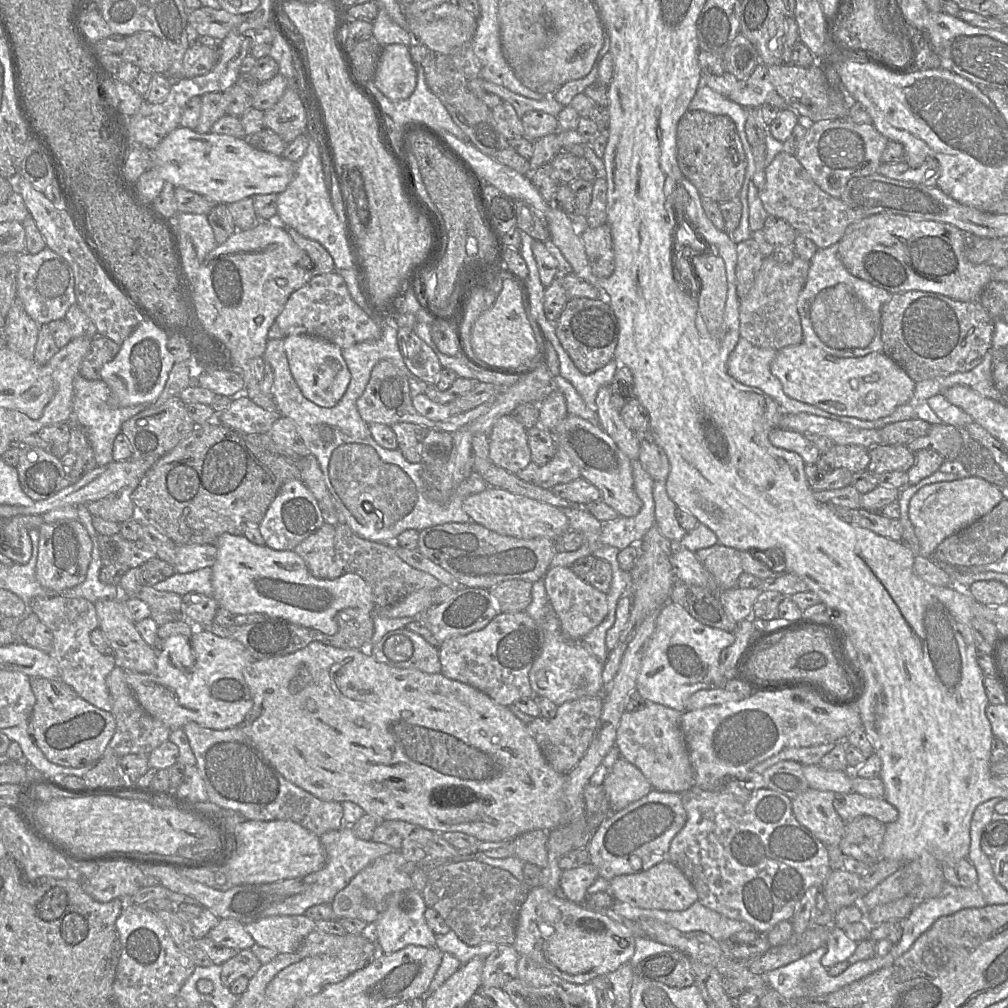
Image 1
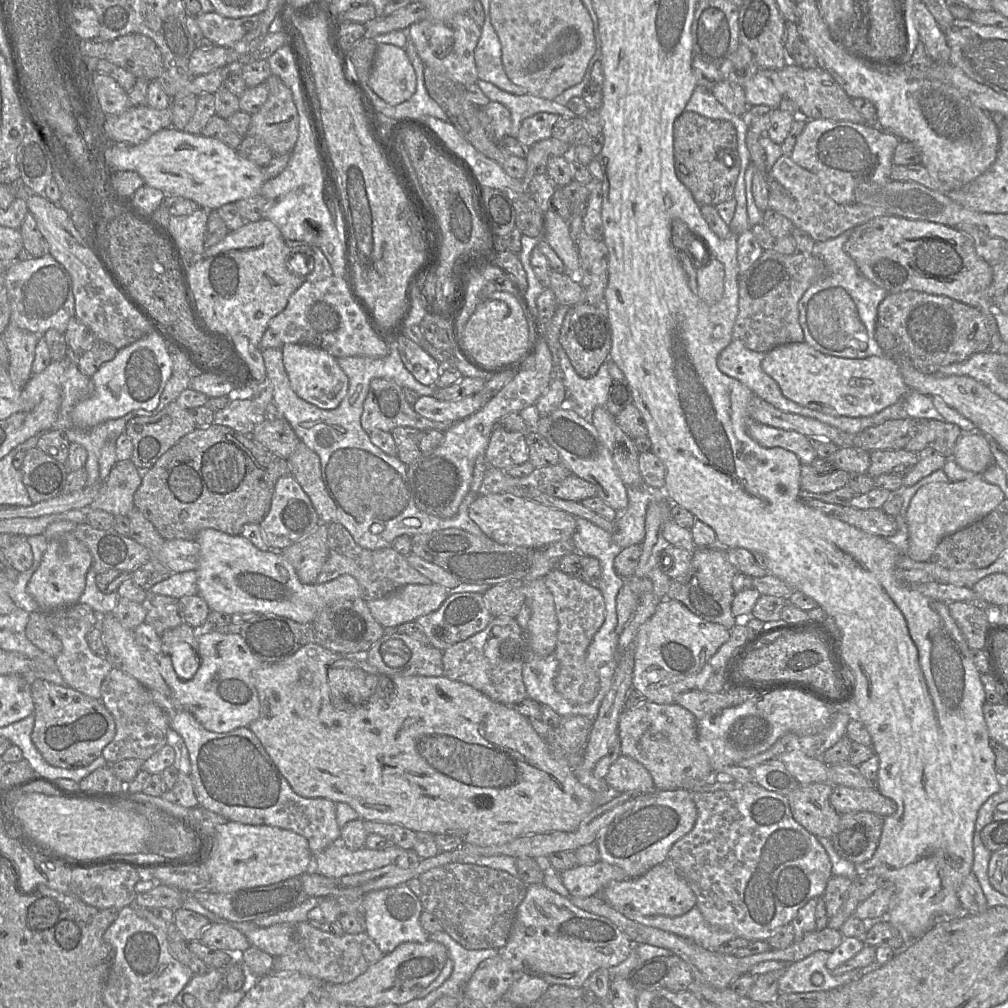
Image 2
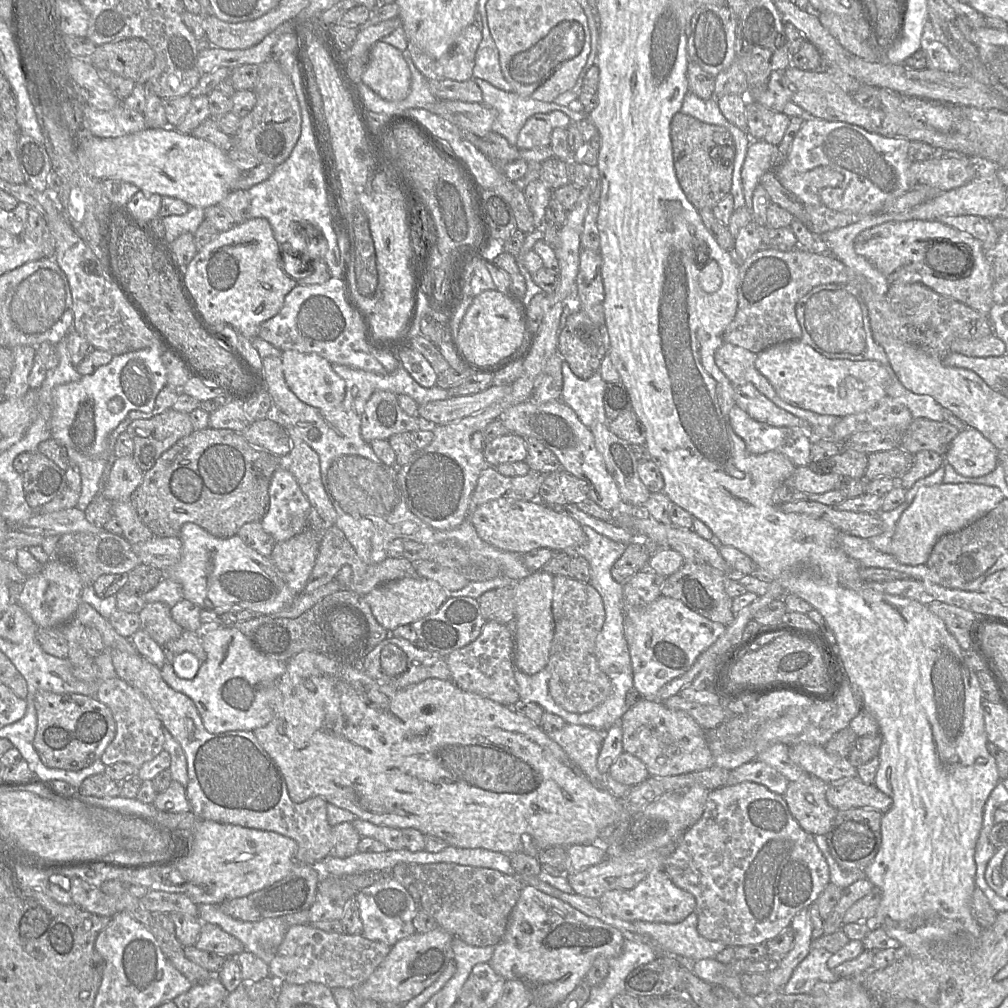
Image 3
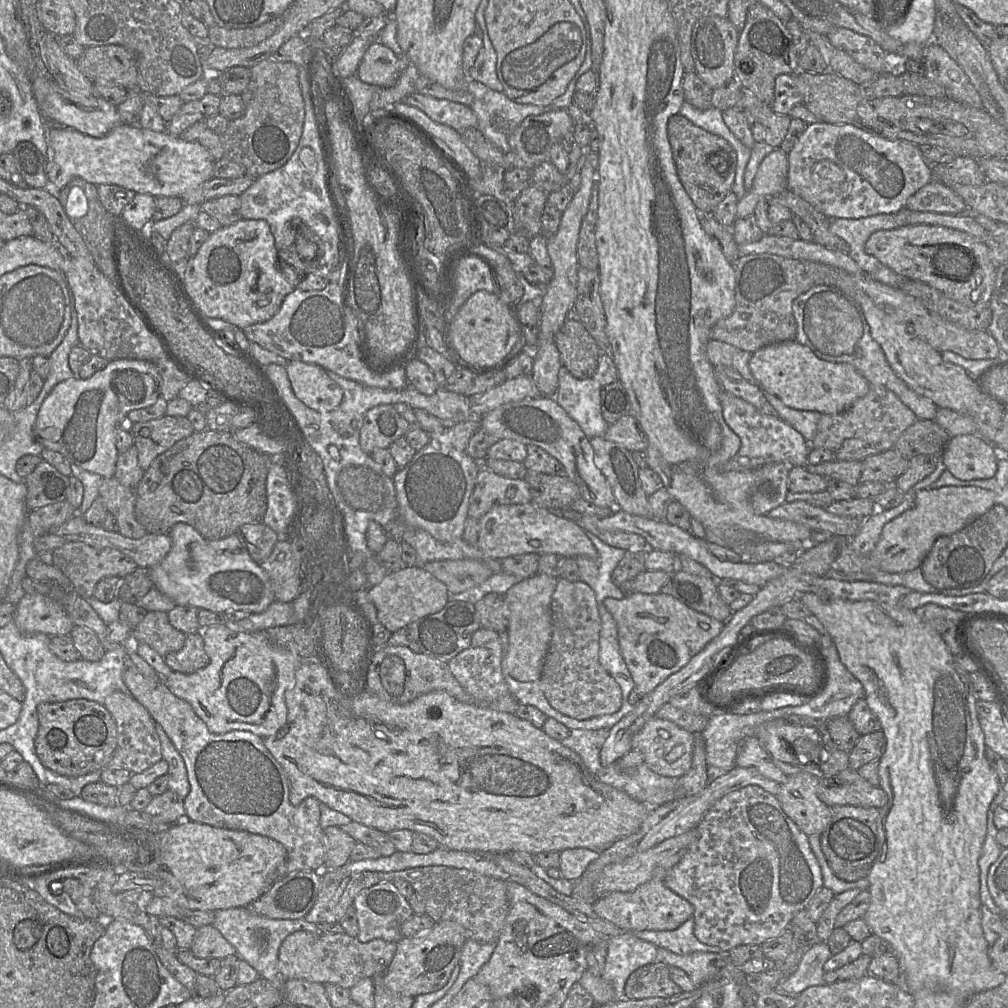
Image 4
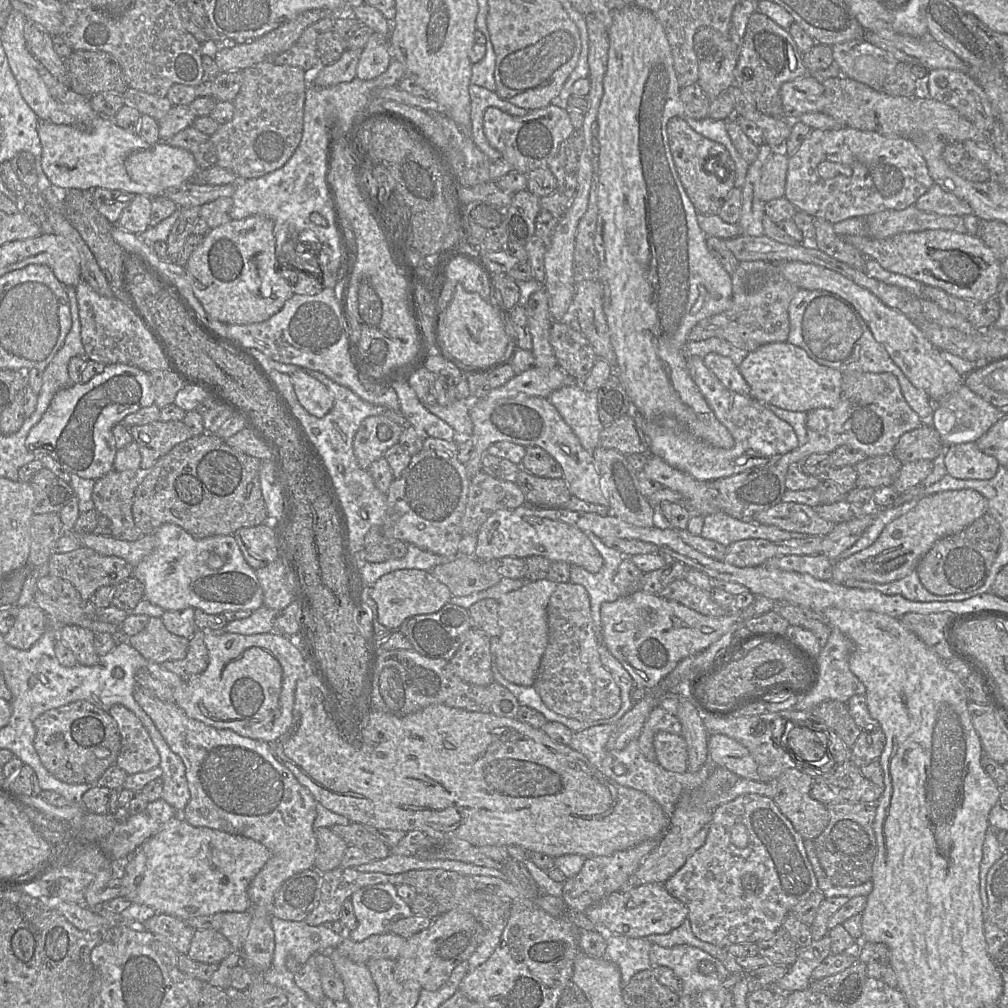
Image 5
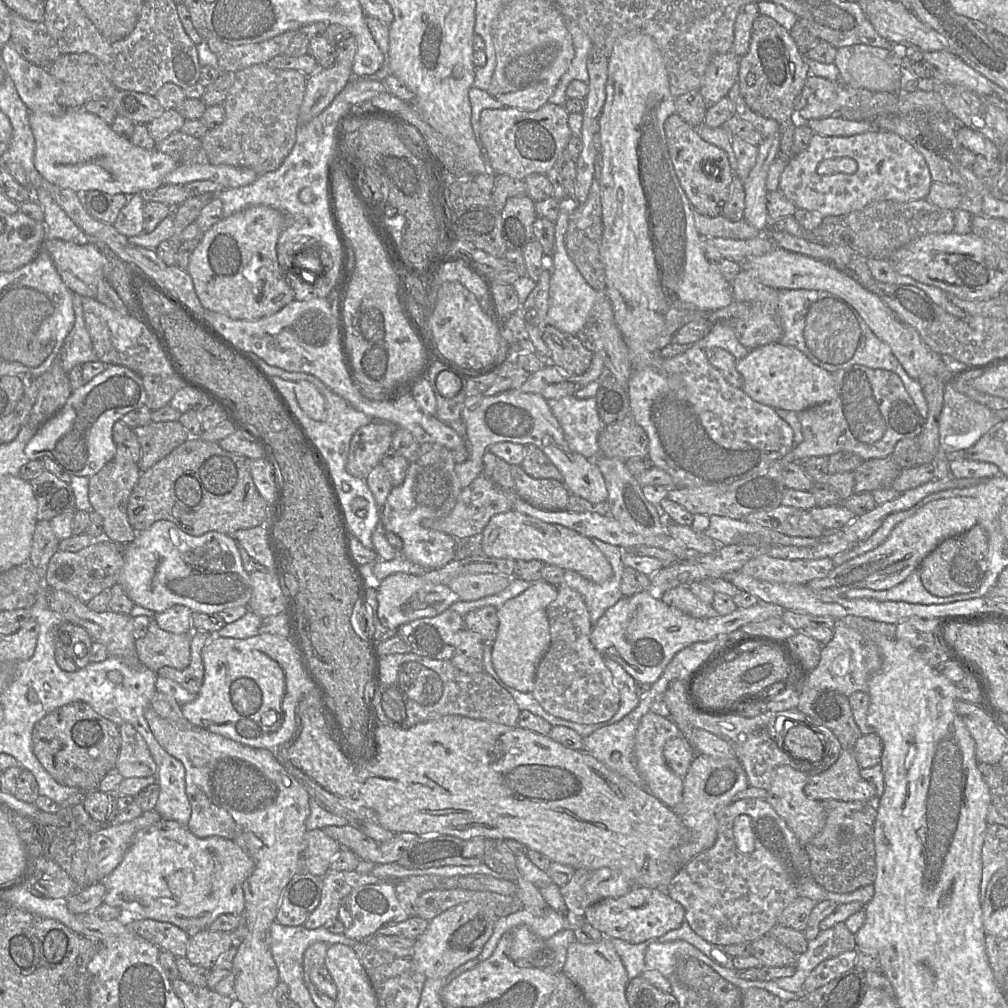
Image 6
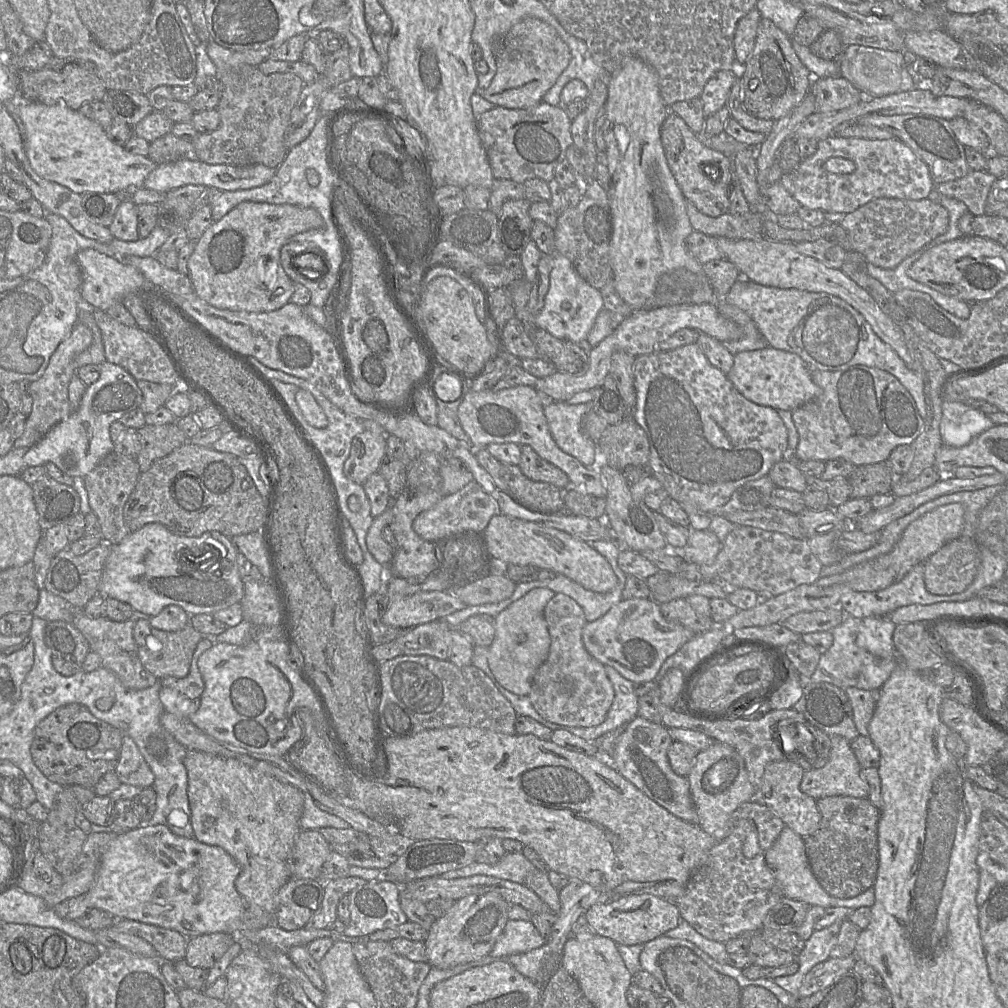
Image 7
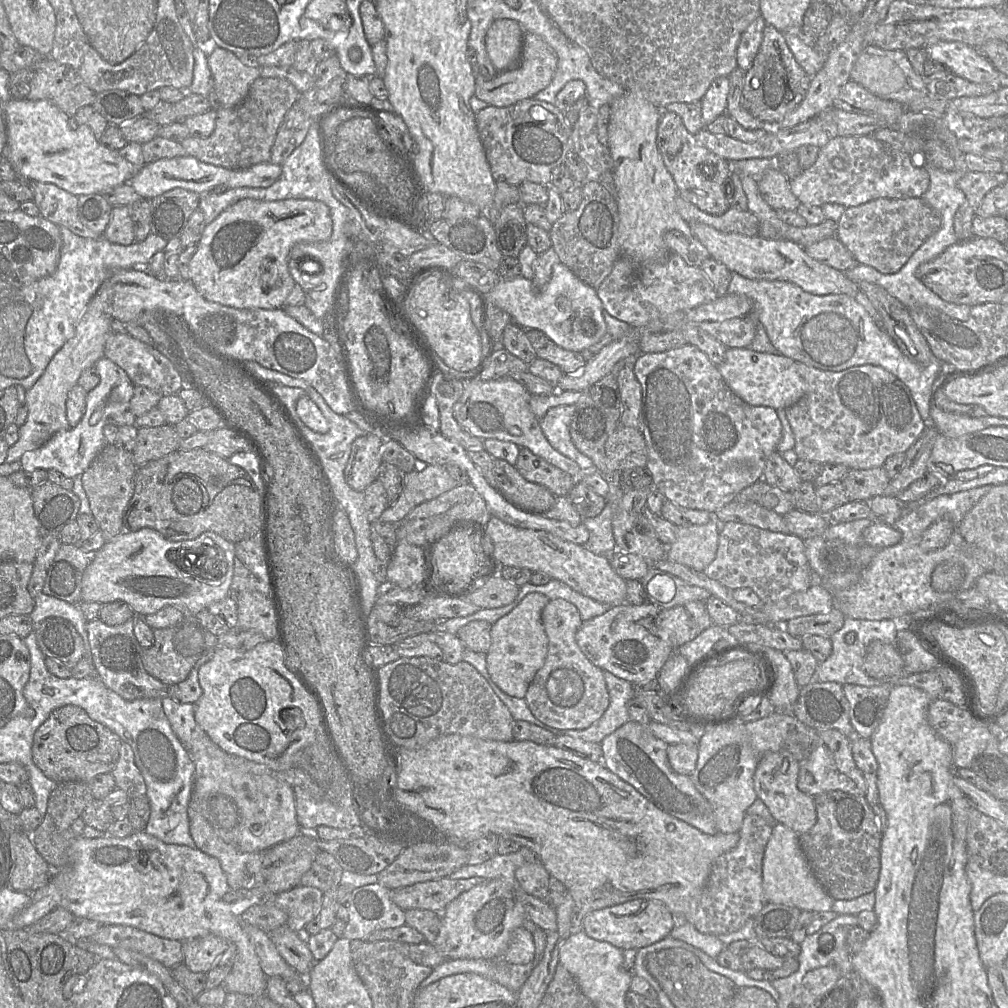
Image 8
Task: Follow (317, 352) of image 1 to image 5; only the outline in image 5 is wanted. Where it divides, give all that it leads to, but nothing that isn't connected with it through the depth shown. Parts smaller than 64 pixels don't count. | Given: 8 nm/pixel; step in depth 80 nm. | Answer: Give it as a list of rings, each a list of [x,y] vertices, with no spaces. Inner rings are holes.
[[[303,371],[290,375],[299,403],[312,415],[323,417],[333,406],[334,399],[327,387]]]

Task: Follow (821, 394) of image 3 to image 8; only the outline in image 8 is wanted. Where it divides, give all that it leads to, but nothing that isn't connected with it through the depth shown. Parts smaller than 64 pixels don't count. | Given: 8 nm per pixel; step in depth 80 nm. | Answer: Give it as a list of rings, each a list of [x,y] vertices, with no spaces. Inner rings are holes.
[[[727,348],[723,362],[717,366],[726,385],[752,406],[787,409],[806,393],[806,384],[798,373],[797,363],[780,353],[763,353],[748,348]]]

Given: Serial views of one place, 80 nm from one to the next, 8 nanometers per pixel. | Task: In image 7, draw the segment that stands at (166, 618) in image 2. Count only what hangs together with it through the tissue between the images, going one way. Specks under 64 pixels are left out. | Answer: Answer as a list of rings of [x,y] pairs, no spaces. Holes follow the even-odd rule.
[[[190,623],[178,631],[152,627],[146,644],[138,648],[139,659],[158,680],[185,677],[196,646],[203,637]]]

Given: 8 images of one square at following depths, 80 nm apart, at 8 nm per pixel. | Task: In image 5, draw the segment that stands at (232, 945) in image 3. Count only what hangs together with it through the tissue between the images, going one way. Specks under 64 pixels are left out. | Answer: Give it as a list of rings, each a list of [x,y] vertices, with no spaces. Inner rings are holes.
[[[195,930],[188,957],[196,962],[219,964],[231,952],[232,947],[227,938],[218,930]]]

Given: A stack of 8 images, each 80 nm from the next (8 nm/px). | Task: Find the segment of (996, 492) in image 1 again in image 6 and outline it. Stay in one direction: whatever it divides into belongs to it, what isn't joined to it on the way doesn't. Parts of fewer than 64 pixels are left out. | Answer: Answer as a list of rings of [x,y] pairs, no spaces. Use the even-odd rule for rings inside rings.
[[[956,496],[956,497],[942,498],[942,499],[928,502],[927,504],[919,508],[912,516],[901,521],[891,531],[888,538],[875,549],[865,554],[862,554],[858,557],[855,557],[839,566],[834,567],[832,571],[830,571],[828,575],[825,576],[824,578],[814,579],[814,580],[809,581],[807,584],[802,584],[802,585],[807,585],[809,588],[815,591],[818,595],[829,595],[829,596],[844,596],[848,591],[851,591],[854,589],[886,590],[886,589],[892,588],[893,586],[896,586],[900,584],[901,582],[903,582],[910,575],[910,573],[918,569],[919,565],[924,560],[924,558],[927,555],[929,555],[941,542],[943,542],[944,540],[948,538],[961,535],[964,532],[968,531],[970,528],[972,528],[974,525],[978,524],[979,510],[980,510],[979,502],[975,498],[972,498],[972,497]]]

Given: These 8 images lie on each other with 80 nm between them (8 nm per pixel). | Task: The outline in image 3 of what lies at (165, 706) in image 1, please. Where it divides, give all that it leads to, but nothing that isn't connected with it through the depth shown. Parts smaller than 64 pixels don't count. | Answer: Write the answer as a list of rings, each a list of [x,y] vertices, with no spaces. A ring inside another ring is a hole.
[[[230,625],[204,628],[201,643],[206,659],[195,677],[180,678],[172,664],[166,661],[160,669],[164,681],[194,702],[205,729],[210,733],[254,731],[267,725],[274,717],[275,686],[286,670],[286,662],[265,657],[253,648],[242,632]]]

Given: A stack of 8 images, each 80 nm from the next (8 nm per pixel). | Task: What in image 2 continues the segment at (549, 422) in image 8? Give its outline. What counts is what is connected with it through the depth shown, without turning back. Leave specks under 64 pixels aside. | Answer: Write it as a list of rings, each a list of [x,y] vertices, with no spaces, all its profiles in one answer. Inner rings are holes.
[[[561,345],[558,347],[558,356],[563,384],[567,392],[567,404],[572,404],[572,408],[579,416],[591,420],[595,408],[606,405],[612,382],[608,372],[608,362],[612,360],[609,358],[603,362],[593,377],[585,379],[576,373]]]

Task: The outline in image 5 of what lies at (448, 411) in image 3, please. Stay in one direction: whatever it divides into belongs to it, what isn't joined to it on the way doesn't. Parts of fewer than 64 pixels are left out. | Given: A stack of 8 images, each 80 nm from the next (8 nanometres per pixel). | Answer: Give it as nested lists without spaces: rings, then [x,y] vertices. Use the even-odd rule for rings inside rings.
[[[533,367],[515,375],[503,386],[493,389],[484,399],[495,401],[518,396],[548,398],[554,391],[564,386],[573,385],[576,382],[576,379],[566,374],[559,367],[551,370]]]

